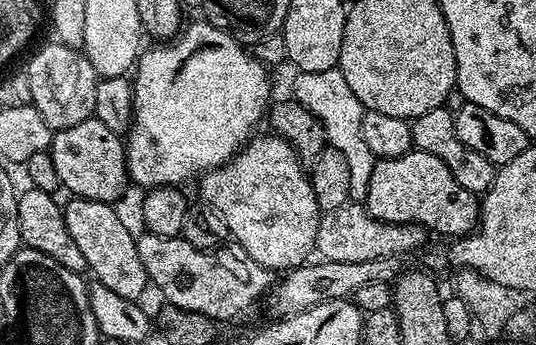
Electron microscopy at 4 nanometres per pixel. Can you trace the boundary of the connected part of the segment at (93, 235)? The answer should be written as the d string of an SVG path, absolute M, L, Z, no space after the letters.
M79 198L69 199L69 204L63 205L64 217L66 218L66 230L70 230L70 238L78 246L82 258L86 258L86 269L93 272L95 283L114 290L121 298L137 301L142 290L150 283L146 274L146 266L142 266L142 258L138 258L138 246L134 232L124 225L124 220L115 212L112 204L103 204L97 200L82 200Z

